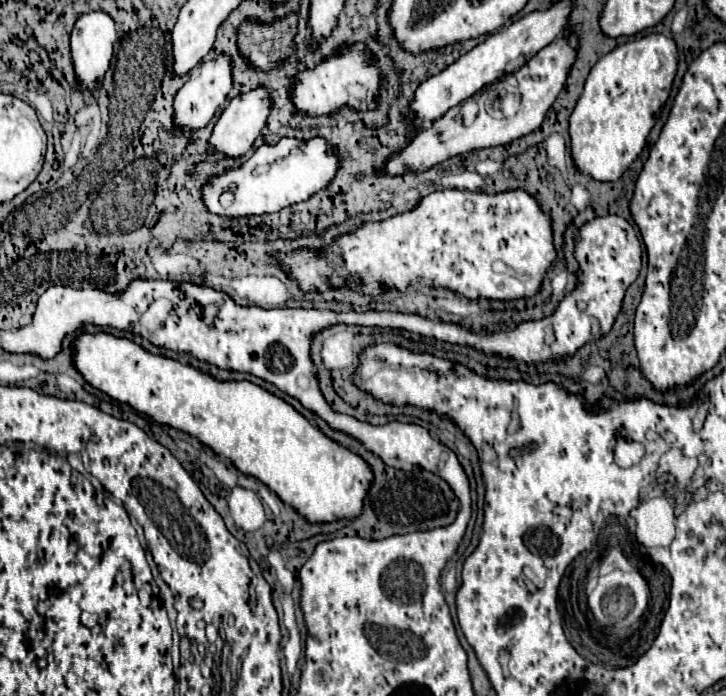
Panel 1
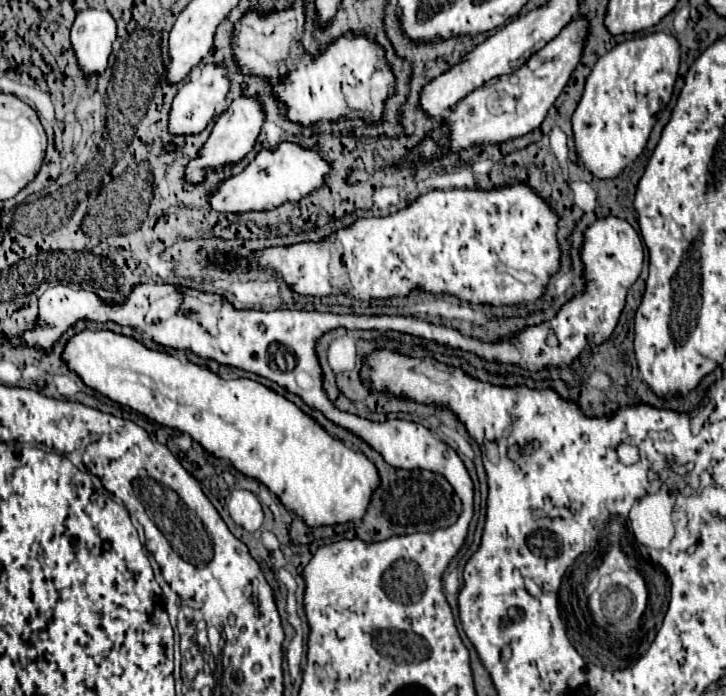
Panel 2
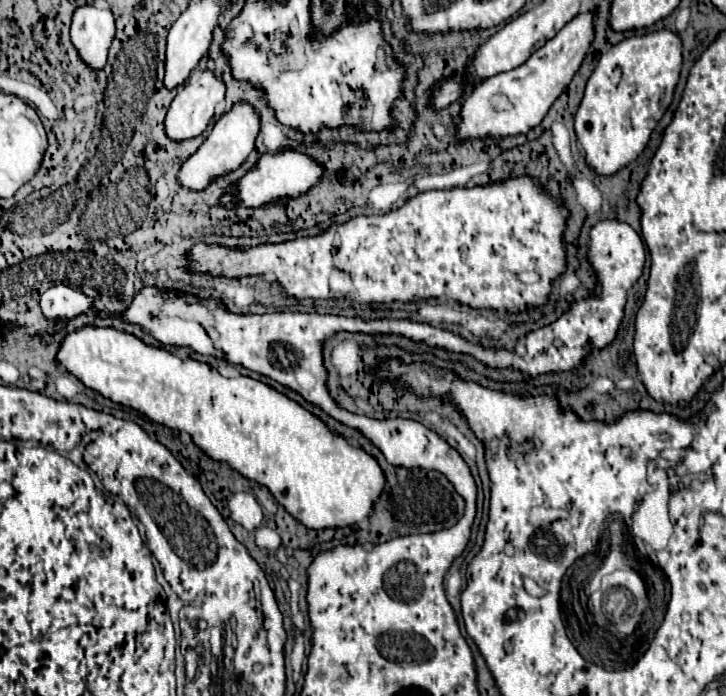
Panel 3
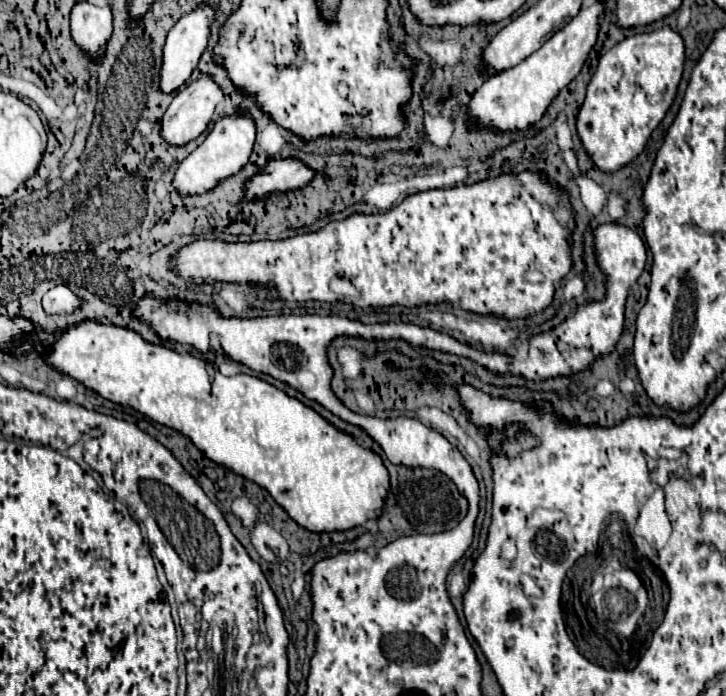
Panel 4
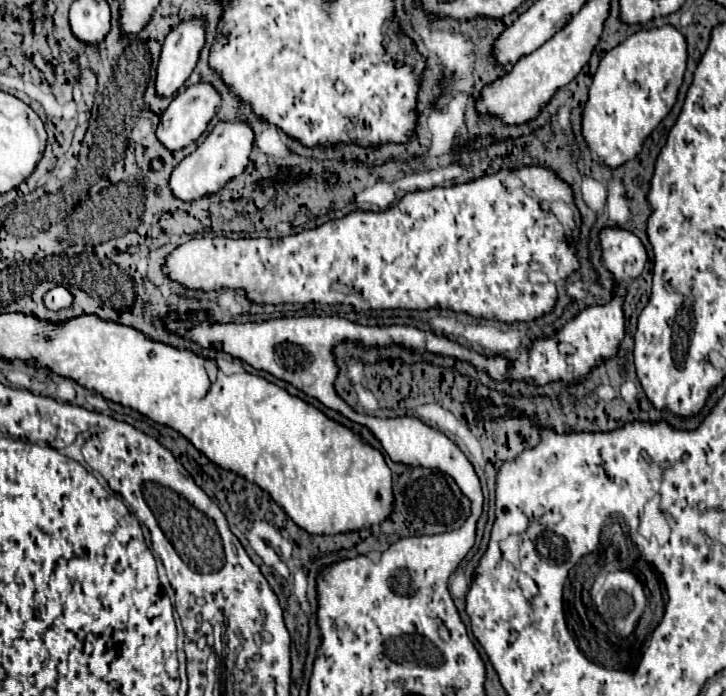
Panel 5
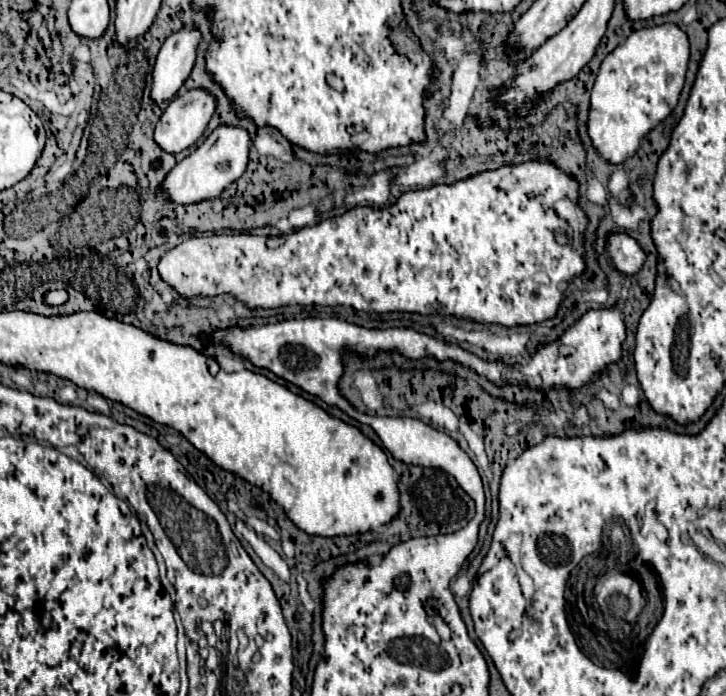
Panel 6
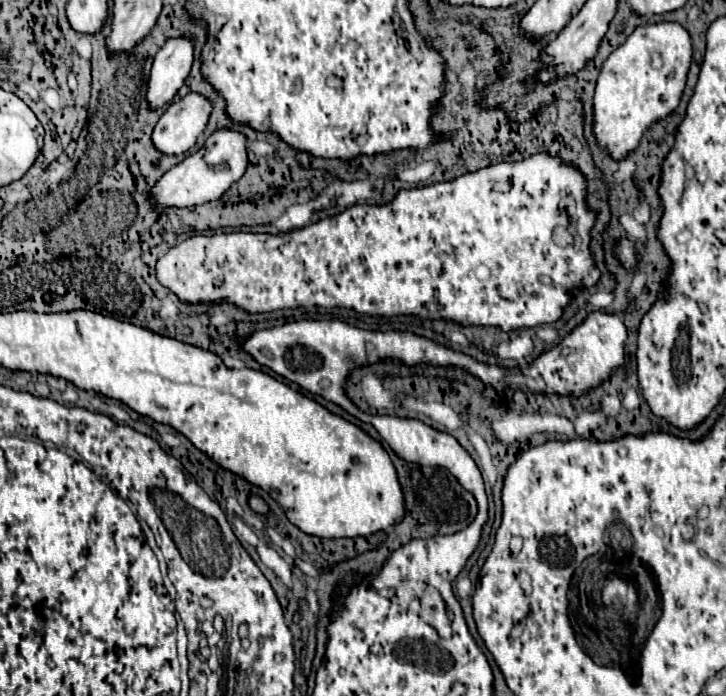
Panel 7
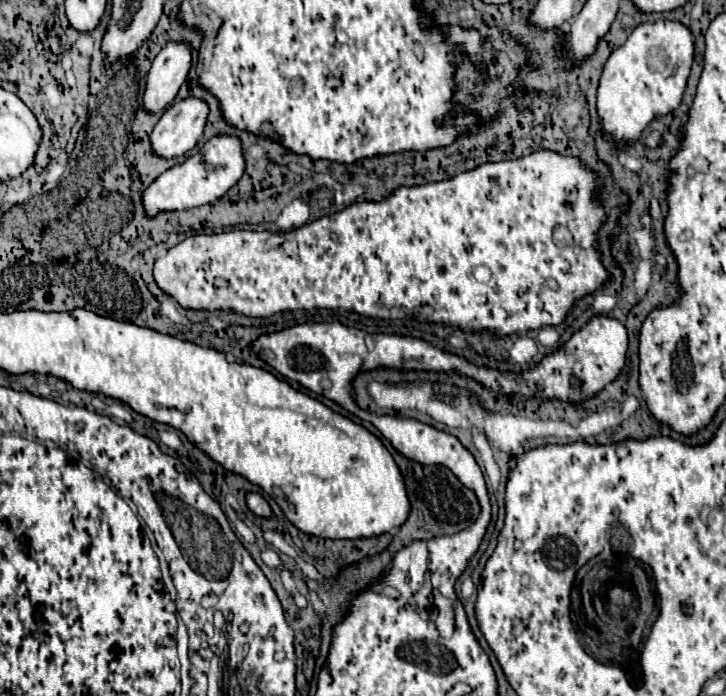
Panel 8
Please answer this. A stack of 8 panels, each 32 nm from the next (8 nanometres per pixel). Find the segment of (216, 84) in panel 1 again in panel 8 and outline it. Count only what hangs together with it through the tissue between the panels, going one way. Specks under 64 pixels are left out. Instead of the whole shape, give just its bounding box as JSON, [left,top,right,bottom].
[150,98,208,158]

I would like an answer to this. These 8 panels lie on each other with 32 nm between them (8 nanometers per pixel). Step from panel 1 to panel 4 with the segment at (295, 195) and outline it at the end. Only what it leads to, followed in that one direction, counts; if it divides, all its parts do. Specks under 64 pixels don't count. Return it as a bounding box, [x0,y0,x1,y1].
[246,160,314,198]

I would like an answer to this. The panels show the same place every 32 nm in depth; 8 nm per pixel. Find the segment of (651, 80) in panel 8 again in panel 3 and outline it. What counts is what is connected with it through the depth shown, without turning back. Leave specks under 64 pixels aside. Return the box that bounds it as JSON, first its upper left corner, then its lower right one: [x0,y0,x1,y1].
[574,28,682,174]

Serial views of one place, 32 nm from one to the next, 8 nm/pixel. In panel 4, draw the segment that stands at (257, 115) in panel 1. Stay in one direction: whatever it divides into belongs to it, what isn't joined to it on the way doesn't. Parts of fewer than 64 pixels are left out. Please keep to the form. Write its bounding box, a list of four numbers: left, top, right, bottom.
[172,114,256,196]

